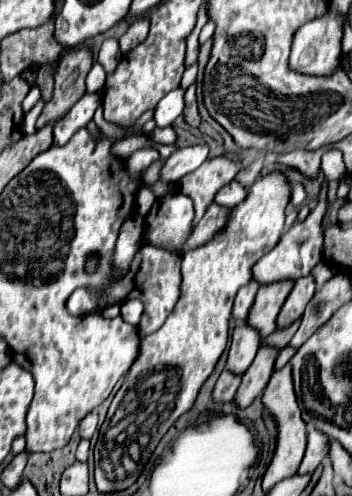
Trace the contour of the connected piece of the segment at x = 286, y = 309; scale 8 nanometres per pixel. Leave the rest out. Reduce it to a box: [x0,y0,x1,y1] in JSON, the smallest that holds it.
[277,275,315,327]

